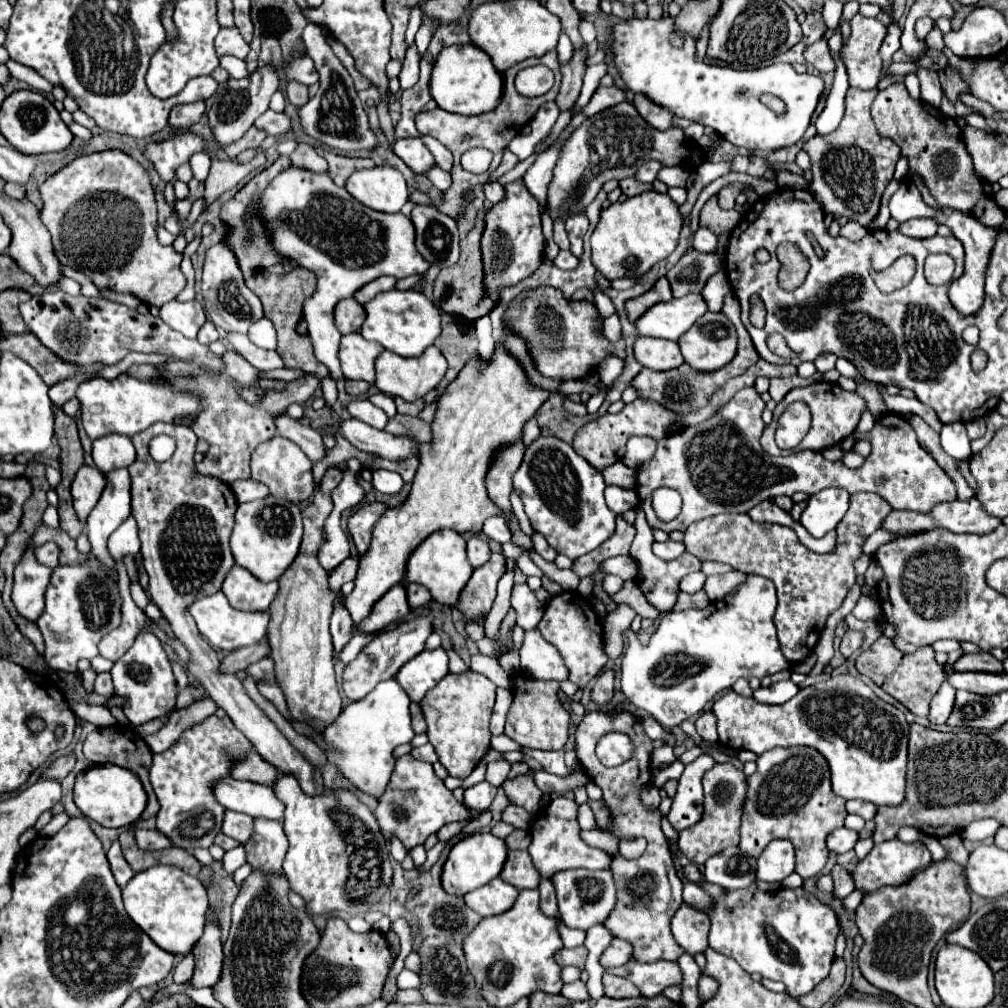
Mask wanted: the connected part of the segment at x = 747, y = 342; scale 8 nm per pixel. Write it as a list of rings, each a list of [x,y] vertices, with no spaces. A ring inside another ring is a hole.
[[[729,293],[725,297],[725,305],[723,305],[723,313],[729,317],[729,321],[735,325],[737,333],[739,333],[739,347],[737,347],[737,355],[733,357],[733,361],[717,371],[711,371],[711,373],[701,373],[701,371],[695,371],[693,367],[689,367],[687,363],[683,363],[681,367],[677,369],[669,369],[669,371],[653,371],[653,369],[643,369],[635,379],[633,379],[633,385],[639,389],[639,397],[641,399],[653,399],[661,405],[665,405],[667,409],[671,411],[691,411],[695,407],[705,407],[707,405],[707,399],[713,395],[713,391],[717,391],[721,385],[725,385],[727,379],[731,377],[737,377],[741,373],[745,373],[753,363],[759,361],[759,353],[747,333],[747,329],[743,327],[741,323],[741,311],[739,311],[739,301],[733,293]]]

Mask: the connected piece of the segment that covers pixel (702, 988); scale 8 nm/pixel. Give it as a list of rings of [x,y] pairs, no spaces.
[[[707,975],[701,977],[701,981],[699,981],[699,996],[701,1000],[707,1001],[712,998],[717,993],[717,989],[719,989],[717,979],[707,977]]]

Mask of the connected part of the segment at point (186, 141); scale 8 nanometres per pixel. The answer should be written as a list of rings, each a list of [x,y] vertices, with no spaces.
[[[191,131],[175,133],[163,143],[151,143],[145,151],[145,157],[155,165],[165,183],[175,179],[175,169],[181,163],[187,163],[189,157],[197,151],[203,151],[203,139]]]

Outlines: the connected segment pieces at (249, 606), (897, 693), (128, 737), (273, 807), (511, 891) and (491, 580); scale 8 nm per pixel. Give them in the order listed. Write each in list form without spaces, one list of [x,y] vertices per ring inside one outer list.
[[[235,565],[223,581],[223,593],[229,597],[229,603],[241,611],[267,611],[277,591],[277,581],[263,583],[241,565]]]
[[[879,637],[867,651],[863,651],[857,657],[857,671],[861,675],[867,675],[875,685],[879,685],[883,691],[887,691],[891,697],[895,697],[899,703],[903,703],[911,713],[919,717],[929,715],[929,703],[933,695],[939,691],[941,683],[945,681],[943,667],[935,661],[935,653],[931,647],[917,649],[915,653],[901,653],[889,637]]]
[[[111,725],[111,727],[97,727],[93,733],[87,735],[85,743],[83,743],[83,755],[93,763],[93,765],[103,765],[103,763],[113,763],[113,765],[119,765],[119,767],[125,767],[129,771],[133,771],[147,795],[149,795],[149,803],[147,803],[147,809],[143,811],[141,819],[149,819],[151,815],[155,815],[159,811],[159,801],[151,789],[151,783],[149,783],[149,767],[151,767],[151,761],[153,761],[153,753],[149,749],[149,745],[143,741],[143,737],[135,731],[135,729],[129,729],[129,727],[123,727],[123,725]]]
[[[223,777],[213,783],[213,795],[225,809],[231,811],[241,811],[251,817],[267,817],[267,819],[283,817],[285,805],[277,801],[271,787],[259,783]]]
[[[497,877],[489,885],[477,889],[473,893],[467,893],[465,903],[473,911],[481,913],[483,917],[489,917],[489,915],[501,915],[507,909],[511,909],[517,901],[517,895],[519,895],[519,891],[513,885],[509,885]]]
[[[491,553],[491,559],[473,571],[469,583],[461,591],[457,609],[461,609],[467,619],[485,619],[497,595],[497,581],[505,571],[507,563],[503,553]]]

